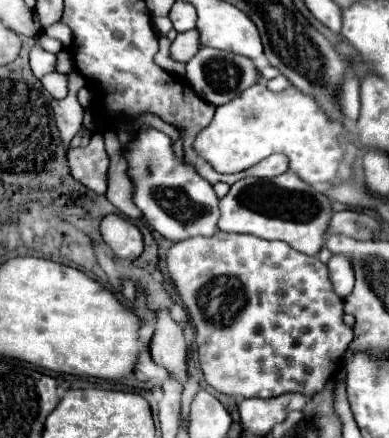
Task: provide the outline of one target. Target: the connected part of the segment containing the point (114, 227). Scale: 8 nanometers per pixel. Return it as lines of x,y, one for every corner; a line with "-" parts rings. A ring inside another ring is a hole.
109,214
101,220
101,236
117,258
135,260
143,252
143,236
139,228
117,214

